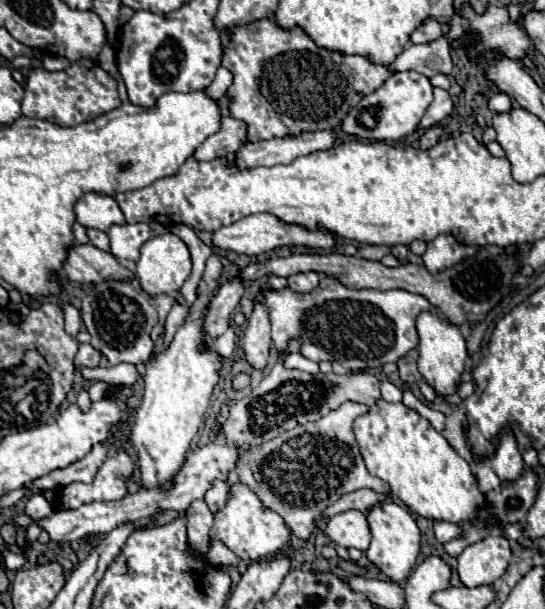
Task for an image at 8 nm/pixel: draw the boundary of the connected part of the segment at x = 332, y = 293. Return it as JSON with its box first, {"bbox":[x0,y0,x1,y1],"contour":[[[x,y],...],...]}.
{"bbox":[257,277,431,371],"contour":[[[325,277],[319,289],[311,293],[293,293],[285,289],[263,289],[257,293],[257,301],[267,305],[271,321],[271,339],[279,361],[287,357],[287,345],[291,339],[299,341],[299,353],[315,363],[339,361],[347,371],[363,371],[383,367],[385,363],[397,363],[405,353],[417,345],[415,317],[419,311],[429,311],[431,303],[403,289],[375,291],[375,289],[347,289],[337,279]]]}

